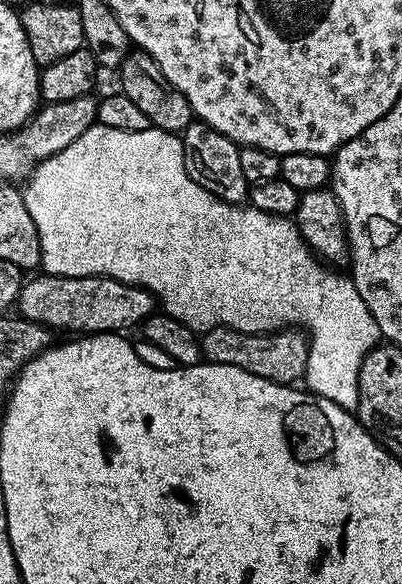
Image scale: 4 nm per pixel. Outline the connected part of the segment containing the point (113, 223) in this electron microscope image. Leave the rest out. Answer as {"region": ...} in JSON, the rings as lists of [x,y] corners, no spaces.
{"region":[[[97,124],[89,126],[79,138],[74,138],[72,144],[68,144],[68,148],[45,158],[30,177],[25,179],[21,192],[24,204],[28,208],[28,216],[32,216],[32,224],[36,224],[36,232],[40,236],[41,269],[45,273],[59,274],[65,278],[97,274],[104,278],[120,280],[124,284],[139,286],[154,295],[157,305],[165,313],[171,314],[176,320],[184,323],[189,330],[195,332],[205,332],[213,326],[231,326],[232,329],[245,334],[269,334],[281,332],[287,328],[305,328],[308,331],[310,344],[310,351],[306,357],[305,389],[324,400],[332,400],[340,404],[340,408],[351,412],[357,411],[358,377],[362,361],[366,354],[379,345],[380,335],[372,312],[368,312],[368,304],[364,304],[360,292],[356,292],[353,278],[319,261],[290,218],[260,212],[255,206],[249,204],[224,202],[212,196],[212,192],[200,188],[200,184],[196,184],[196,180],[192,180],[192,176],[188,176],[186,171],[186,157],[179,135],[153,128],[140,132],[120,132],[120,128],[108,128]]]}

